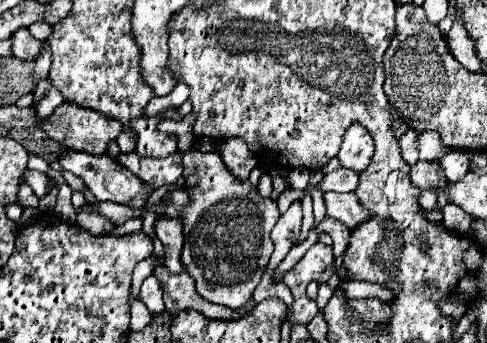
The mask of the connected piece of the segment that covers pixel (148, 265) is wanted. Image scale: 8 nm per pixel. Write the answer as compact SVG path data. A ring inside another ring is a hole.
M149 256L147 260L139 262L139 266L135 268L135 272L133 272L133 284L131 284L131 294L133 294L133 298L139 298L139 288L141 288L141 284L143 284L143 280L145 280L147 276L151 276L151 272L153 272L153 262L155 262L155 258Z

